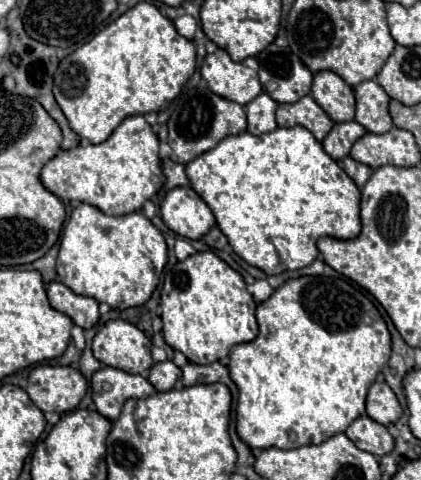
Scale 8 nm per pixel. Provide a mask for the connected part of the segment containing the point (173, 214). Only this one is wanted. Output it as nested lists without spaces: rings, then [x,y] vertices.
[[[190,186],[172,188],[160,206],[160,214],[170,230],[190,240],[204,238],[216,226],[212,210]]]

